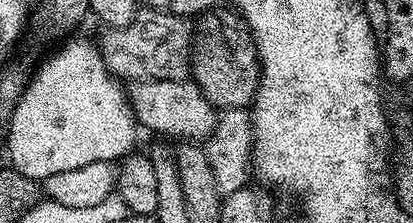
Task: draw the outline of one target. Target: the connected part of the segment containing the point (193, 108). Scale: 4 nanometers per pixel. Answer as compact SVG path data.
M134 79L128 84L127 94L133 117L142 128L158 131L161 135L175 135L181 141L204 141L217 124L218 108L203 97L197 84L184 79Z

